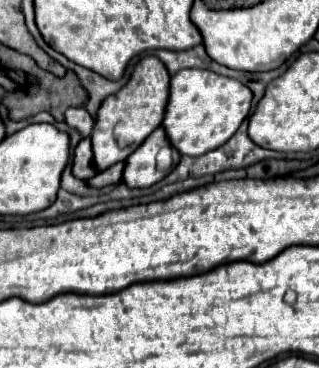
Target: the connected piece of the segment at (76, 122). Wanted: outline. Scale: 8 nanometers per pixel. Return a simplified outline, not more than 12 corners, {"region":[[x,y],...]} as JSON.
{"region":[[82,107],[68,109],[64,121],[90,137],[94,119]]}

